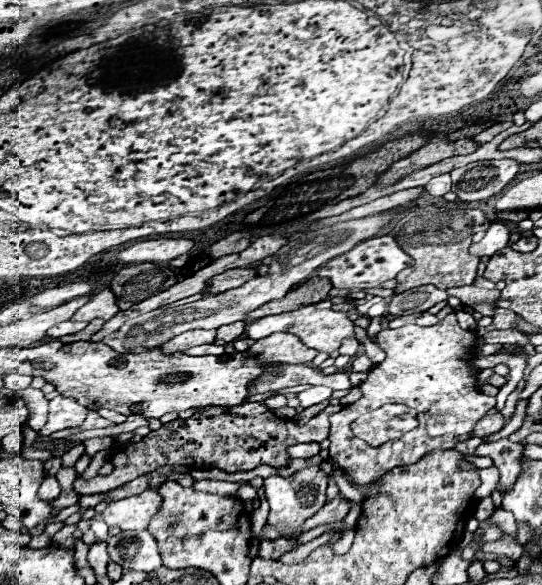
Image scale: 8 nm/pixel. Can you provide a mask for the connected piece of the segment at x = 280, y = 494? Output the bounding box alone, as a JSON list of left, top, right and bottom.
[265,466,327,532]

